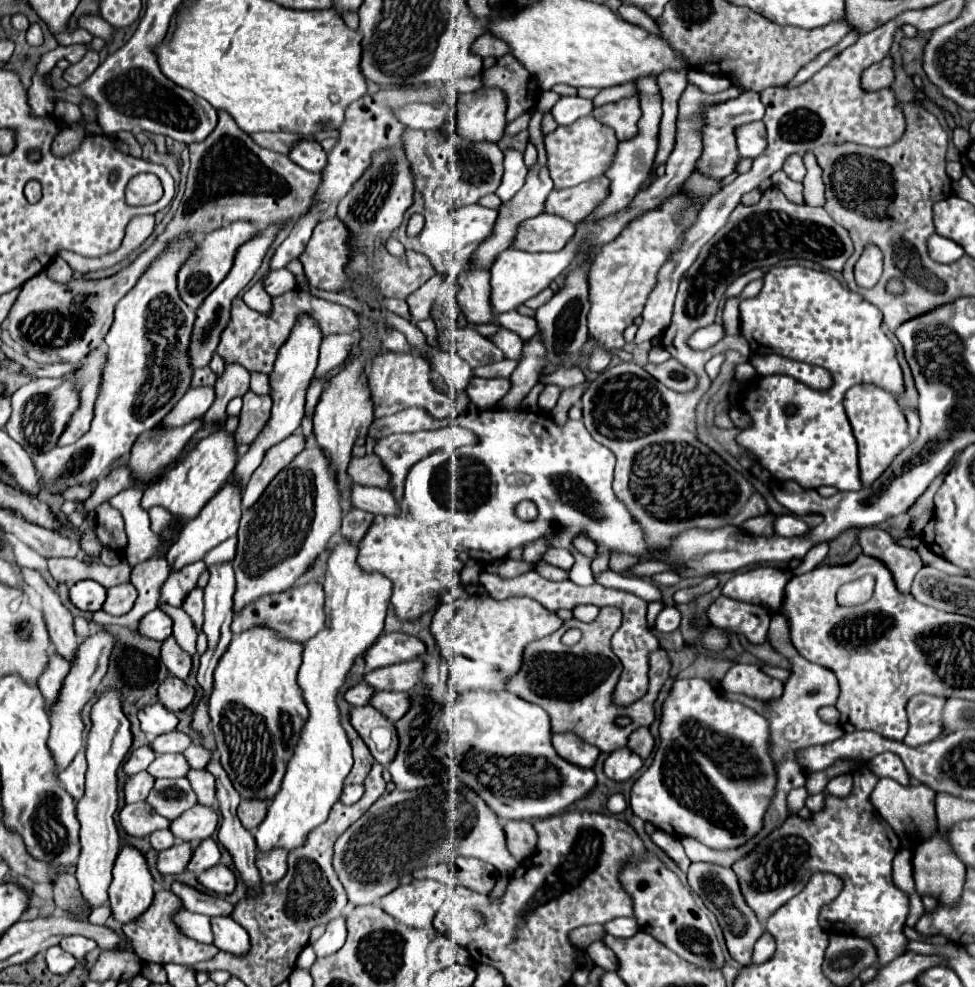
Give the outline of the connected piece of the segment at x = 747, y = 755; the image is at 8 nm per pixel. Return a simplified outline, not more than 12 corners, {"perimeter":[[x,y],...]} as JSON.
{"perimeter":[[675,680],[631,808],[731,850],[763,828],[767,718]]}

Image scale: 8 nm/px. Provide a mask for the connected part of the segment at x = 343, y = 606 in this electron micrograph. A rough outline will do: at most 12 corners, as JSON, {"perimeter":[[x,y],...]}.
{"perimeter":[[337,540],[323,632],[297,676],[309,716],[255,840],[293,850],[353,766],[337,706],[383,632],[391,582]]}

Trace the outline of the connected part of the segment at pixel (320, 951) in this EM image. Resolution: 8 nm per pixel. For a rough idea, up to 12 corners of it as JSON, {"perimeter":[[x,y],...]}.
{"perimeter":[[345,918],[331,920],[311,944],[317,956],[329,956],[347,938]]}

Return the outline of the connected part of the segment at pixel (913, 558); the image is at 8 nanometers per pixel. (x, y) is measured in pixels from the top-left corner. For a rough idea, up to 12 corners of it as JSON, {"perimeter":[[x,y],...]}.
{"perimeter":[[853,528],[867,556],[879,558],[909,592],[923,566],[881,528]]}

